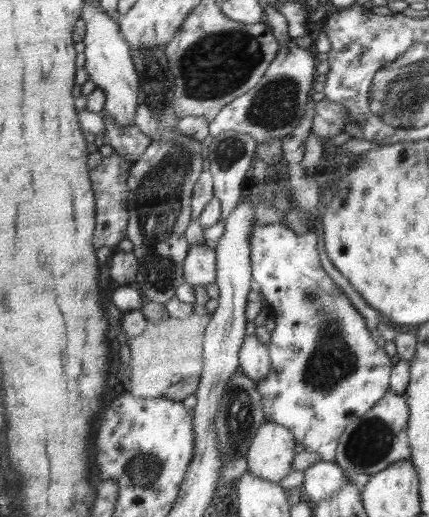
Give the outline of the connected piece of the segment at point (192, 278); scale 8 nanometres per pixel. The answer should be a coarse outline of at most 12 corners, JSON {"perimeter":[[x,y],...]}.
{"perimeter":[[190,245],[183,261],[184,282],[216,283],[216,253]]}

